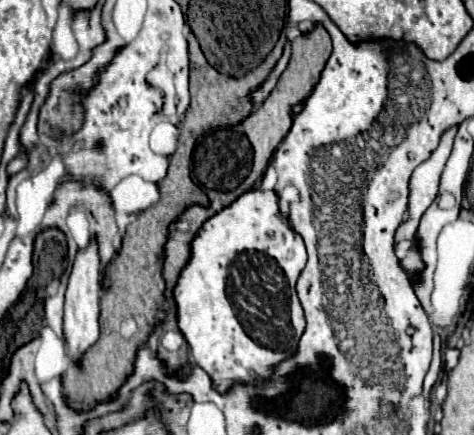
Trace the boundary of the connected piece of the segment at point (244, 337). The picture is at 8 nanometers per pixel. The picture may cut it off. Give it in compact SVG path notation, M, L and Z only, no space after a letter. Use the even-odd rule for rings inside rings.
M254 187L202 225L192 241L192 257L178 277L174 299L178 305L178 327L190 345L192 359L210 375L214 391L228 393L236 385L256 387L260 381L268 381L274 369L298 351L306 319L296 295L296 279L304 265L304 241L282 219L274 191L260 193Z

